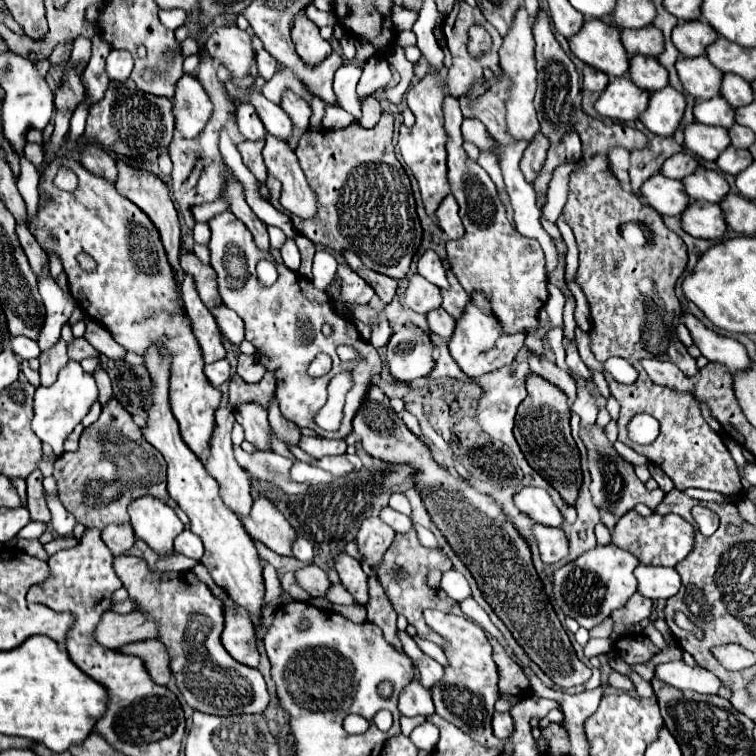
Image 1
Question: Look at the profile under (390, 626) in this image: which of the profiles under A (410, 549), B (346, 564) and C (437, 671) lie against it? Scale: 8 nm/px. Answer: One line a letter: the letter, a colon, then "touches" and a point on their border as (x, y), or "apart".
A: touches (386, 595)
B: touches (367, 592)
C: touches (400, 641)

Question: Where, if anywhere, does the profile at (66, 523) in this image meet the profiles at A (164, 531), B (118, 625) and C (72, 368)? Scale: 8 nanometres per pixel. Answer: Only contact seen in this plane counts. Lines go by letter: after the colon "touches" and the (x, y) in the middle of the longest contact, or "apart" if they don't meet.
A: apart
B: apart
C: apart

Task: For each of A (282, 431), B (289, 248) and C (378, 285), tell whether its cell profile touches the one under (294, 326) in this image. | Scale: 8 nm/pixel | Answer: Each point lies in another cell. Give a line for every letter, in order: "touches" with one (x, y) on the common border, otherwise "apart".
A: touches (284, 416)
B: touches (288, 268)
C: apart

